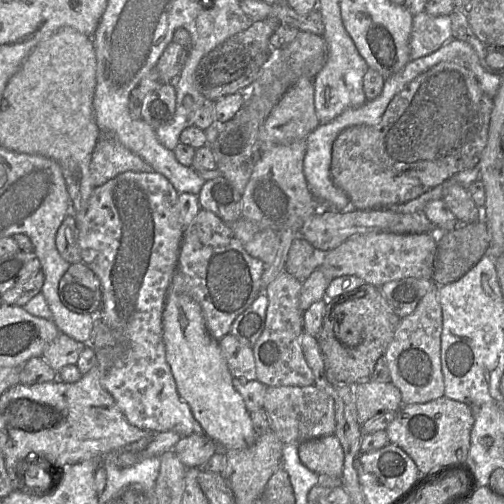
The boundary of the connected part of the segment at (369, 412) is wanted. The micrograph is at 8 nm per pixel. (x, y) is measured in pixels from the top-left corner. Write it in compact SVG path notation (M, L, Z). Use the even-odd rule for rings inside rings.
M368 379L356 384L354 390L360 425L384 413L397 412L403 406L401 392L390 382Z

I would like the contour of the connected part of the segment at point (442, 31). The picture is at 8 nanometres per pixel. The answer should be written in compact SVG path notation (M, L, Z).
M423 11L413 16L409 39L410 59L430 55L452 38L449 15L432 16Z

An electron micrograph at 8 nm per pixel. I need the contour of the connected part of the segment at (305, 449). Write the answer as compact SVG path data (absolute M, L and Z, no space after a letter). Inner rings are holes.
M335 435L299 443L298 455L301 463L317 475L342 477L344 452Z

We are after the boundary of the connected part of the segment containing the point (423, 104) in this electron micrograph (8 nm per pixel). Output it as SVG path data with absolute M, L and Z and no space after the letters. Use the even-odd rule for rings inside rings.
M462 60L438 63L394 96L378 124L351 126L337 136L332 146L332 182L346 194L353 210L387 209L413 200L479 163L487 144L492 109L493 99L482 91L467 64Z

